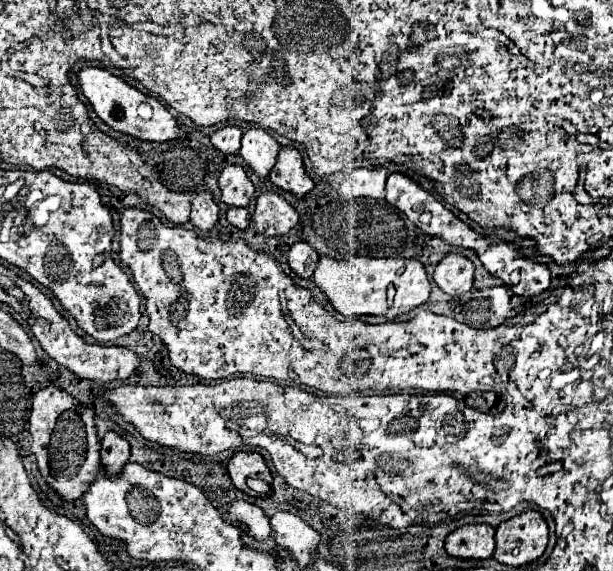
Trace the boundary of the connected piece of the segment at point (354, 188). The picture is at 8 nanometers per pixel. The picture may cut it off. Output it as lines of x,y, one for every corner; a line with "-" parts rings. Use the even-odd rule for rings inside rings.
360,167
354,169
344,183
340,185
340,195
354,199
354,197
372,197
380,199
384,197
384,185
386,185
386,169
384,167

